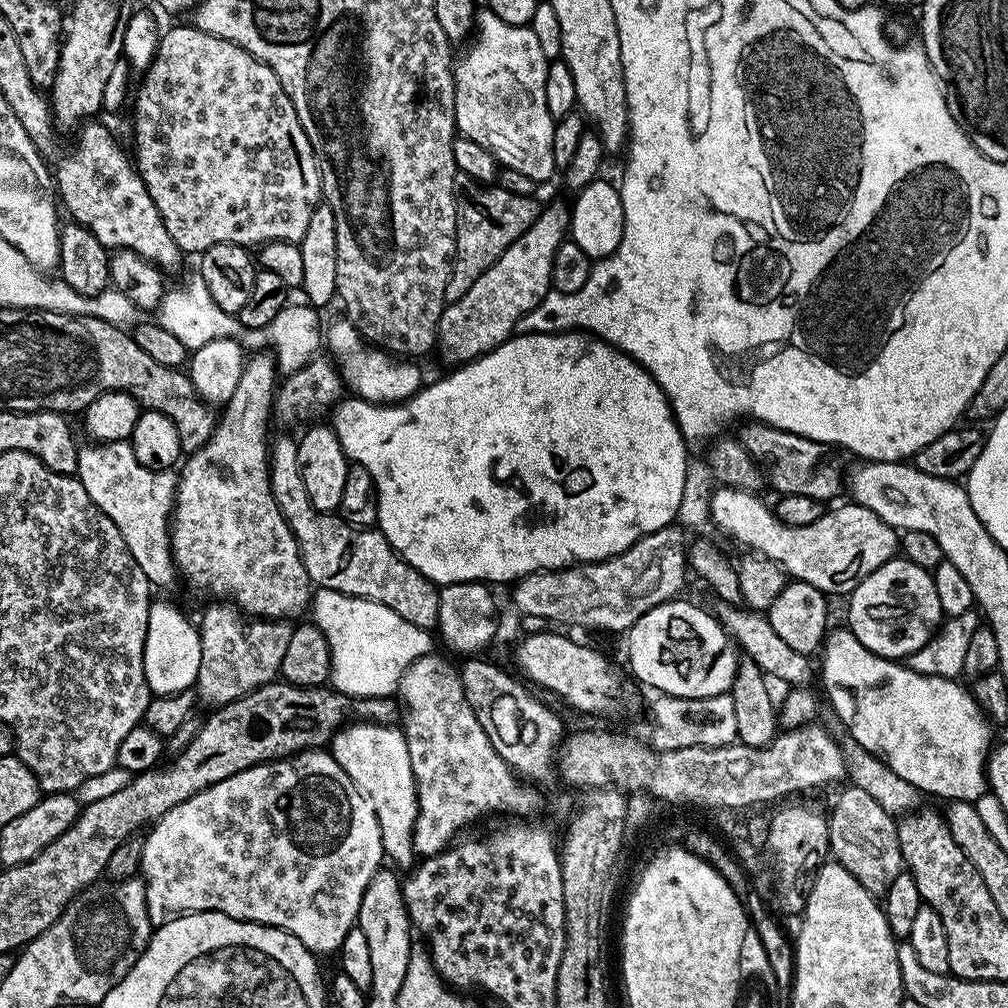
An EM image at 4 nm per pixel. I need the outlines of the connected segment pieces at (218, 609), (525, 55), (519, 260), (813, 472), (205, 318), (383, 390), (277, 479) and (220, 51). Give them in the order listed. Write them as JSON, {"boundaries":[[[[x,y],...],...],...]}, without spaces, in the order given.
{"boundaries":[[[[212,602],[204,612],[204,617],[198,620],[198,629],[201,638],[201,666],[198,667],[198,674],[194,691],[199,703],[209,704],[209,709],[215,710],[224,705],[250,694],[263,684],[271,684],[280,676],[282,658],[286,655],[286,649],[290,643],[290,634],[293,625],[288,620],[266,620],[263,618],[245,619],[241,626],[236,621],[238,612],[231,603]]],[[[480,10],[476,14],[474,37],[476,41],[468,52],[459,53],[452,69],[456,83],[456,131],[461,136],[478,142],[490,150],[497,161],[505,168],[522,170],[530,179],[537,182],[548,180],[557,171],[554,162],[554,121],[550,110],[546,110],[546,70],[549,61],[542,54],[542,45],[531,26],[502,22],[498,14],[490,10]]],[[[556,200],[545,208],[543,205],[533,224],[504,251],[502,258],[498,258],[498,262],[494,262],[494,266],[490,266],[490,270],[486,270],[486,274],[482,274],[482,278],[478,278],[478,282],[474,282],[474,286],[466,290],[466,294],[462,294],[462,298],[451,301],[445,307],[440,315],[438,352],[444,355],[446,363],[452,364],[448,366],[463,366],[469,360],[477,360],[487,352],[494,351],[499,344],[506,343],[516,332],[516,320],[525,316],[530,310],[534,310],[534,306],[538,306],[538,302],[546,298],[546,294],[552,288],[554,254],[558,254],[558,246],[566,238],[569,228],[570,208],[567,203],[563,204],[562,201]]],[[[749,419],[739,425],[738,439],[741,446],[754,458],[764,471],[764,479],[780,496],[802,494],[805,498],[814,498],[831,502],[836,495],[846,488],[846,468],[844,472],[843,451],[833,445],[814,442],[810,438],[802,438],[793,432],[778,430],[758,420]]],[[[194,272],[184,286],[171,287],[165,291],[163,302],[156,312],[156,322],[168,335],[178,338],[190,352],[200,349],[207,342],[227,339],[237,340],[242,348],[252,352],[269,346],[276,357],[277,369],[283,375],[288,375],[304,368],[319,353],[324,340],[319,311],[309,304],[299,303],[289,303],[265,328],[244,328],[239,317],[218,306],[214,298],[210,297],[206,282],[202,281],[198,272]]],[[[346,318],[336,320],[326,328],[326,348],[344,377],[345,385],[357,397],[372,404],[403,404],[420,391],[425,383],[419,363],[408,358],[397,358],[375,346],[369,346],[364,337]]],[[[280,434],[277,440],[275,437],[271,441],[268,477],[274,502],[278,502],[278,510],[282,510],[282,518],[286,518],[300,547],[300,561],[306,566],[309,581],[317,589],[334,590],[390,606],[394,614],[422,630],[435,629],[439,622],[438,585],[407,564],[375,527],[356,528],[339,514],[318,511],[314,502],[310,502],[310,494],[306,494],[306,482],[302,482],[298,443],[288,436],[291,435]]],[[[195,26],[189,28],[172,28],[163,33],[160,37],[160,45],[152,59],[152,65],[143,73],[144,81],[140,84],[140,89],[136,92],[136,109],[132,112],[132,144],[136,147],[136,156],[134,152],[134,167],[139,172],[142,182],[146,186],[146,190],[150,194],[150,198],[154,198],[154,206],[158,206],[158,214],[162,218],[162,222],[166,226],[166,230],[170,234],[170,238],[174,238],[174,242],[180,247],[181,253],[196,252],[202,254],[210,246],[218,246],[219,244],[242,244],[245,246],[263,246],[273,244],[274,242],[290,242],[291,244],[299,244],[302,234],[306,234],[306,225],[310,222],[310,214],[314,214],[317,204],[321,203],[322,193],[320,190],[320,167],[316,165],[316,155],[310,146],[310,138],[306,138],[306,130],[302,130],[302,122],[298,118],[298,114],[294,110],[294,102],[290,102],[288,95],[284,93],[282,82],[278,82],[278,78],[274,74],[274,70],[270,70],[270,66],[266,66],[258,58],[254,58],[246,50],[242,50],[234,42],[226,42],[222,38],[218,38],[214,34],[206,34],[203,30]]]]}

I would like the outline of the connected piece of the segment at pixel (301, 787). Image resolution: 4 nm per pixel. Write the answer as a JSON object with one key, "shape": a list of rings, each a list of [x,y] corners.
{"shape":[[[328,750],[297,752],[296,755],[288,756],[284,760],[255,764],[214,786],[203,788],[186,802],[171,808],[161,820],[155,821],[143,839],[144,849],[139,875],[144,881],[148,913],[153,922],[160,922],[185,912],[221,912],[235,920],[248,920],[252,924],[268,924],[272,928],[282,928],[294,938],[301,940],[313,954],[339,953],[346,934],[351,928],[357,927],[362,894],[366,894],[366,886],[370,886],[374,874],[381,871],[383,864],[380,863],[385,863],[386,860],[382,846],[382,830],[378,826],[374,806],[366,796],[362,795],[358,786],[354,786],[350,774],[346,774],[346,770],[338,766],[338,762]]]}

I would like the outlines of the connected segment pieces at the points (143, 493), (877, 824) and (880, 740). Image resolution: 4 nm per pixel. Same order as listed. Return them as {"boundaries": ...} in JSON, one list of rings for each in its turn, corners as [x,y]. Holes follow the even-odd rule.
{"boundaries":[[[[113,440],[111,442],[92,442],[89,448],[81,447],[76,453],[76,470],[75,475],[78,477],[80,484],[86,490],[86,494],[90,494],[90,498],[98,506],[98,510],[102,510],[102,514],[106,514],[106,518],[110,518],[110,522],[114,522],[114,526],[118,526],[118,534],[122,534],[122,542],[126,542],[126,546],[130,550],[130,554],[134,554],[134,562],[138,562],[138,566],[142,566],[142,574],[146,574],[149,584],[159,586],[159,584],[172,584],[178,580],[176,571],[176,563],[172,560],[172,541],[170,539],[170,517],[172,514],[172,506],[176,502],[176,481],[178,479],[175,471],[155,472],[146,466],[142,466],[142,462],[138,462],[138,458],[134,458],[134,450],[128,440]]],[[[851,786],[845,788],[828,816],[828,847],[831,855],[836,855],[833,856],[835,863],[850,870],[850,874],[854,874],[868,892],[883,894],[904,868],[896,834],[897,821],[882,806],[878,806],[866,790]]],[[[903,558],[887,560],[882,566],[878,566],[878,570],[874,570],[864,580],[861,580],[858,587],[850,593],[848,602],[848,620],[852,623],[852,629],[850,631],[846,630],[845,632],[829,631],[822,644],[824,657],[821,658],[820,664],[818,660],[818,680],[820,680],[820,684],[822,685],[823,695],[832,703],[831,711],[844,724],[849,736],[853,736],[873,756],[880,757],[886,767],[894,770],[894,774],[898,774],[898,778],[910,782],[910,786],[917,788],[925,797],[937,796],[938,799],[944,800],[943,802],[960,801],[975,805],[976,800],[982,798],[989,791],[988,773],[986,769],[988,767],[988,753],[994,744],[994,739],[992,740],[992,731],[994,731],[994,728],[988,717],[984,715],[983,710],[978,706],[978,702],[972,697],[971,691],[966,690],[965,685],[963,688],[959,684],[961,681],[956,678],[927,676],[925,680],[916,680],[916,672],[913,676],[904,676],[904,672],[896,672],[897,661],[892,658],[889,658],[884,664],[876,664],[877,653],[881,650],[888,650],[884,648],[904,648],[903,651],[905,653],[916,652],[923,644],[928,643],[932,639],[936,629],[940,627],[942,613],[938,606],[938,590],[934,590],[931,571]],[[852,635],[858,638],[858,642],[862,642],[864,648],[852,648]],[[832,668],[836,668],[836,676],[840,676],[840,668],[844,668],[844,676],[852,676],[852,684],[860,684],[860,676],[868,676],[868,672],[872,672],[872,676],[884,676],[884,680],[872,680],[872,692],[868,692],[868,688],[864,688],[864,692],[860,692],[860,688],[856,688],[856,692],[852,692],[852,688],[848,688],[848,692],[844,692],[844,688],[840,688],[840,692],[836,692],[836,688],[832,688]]]]}

